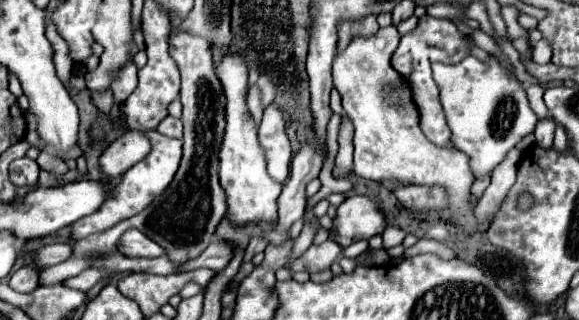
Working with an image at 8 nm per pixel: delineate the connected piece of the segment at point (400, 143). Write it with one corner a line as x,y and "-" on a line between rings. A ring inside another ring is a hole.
394,25
378,29
372,37
354,37
344,51
338,51
332,65
334,87
342,97
344,113
354,125
354,175
362,179
382,181
400,179
416,185
442,185
448,191
450,209
456,213
458,221
470,229
480,231
474,217
474,205
470,203
470,187
474,175
468,165
468,155
448,147
438,147
430,143
420,125
418,109
412,101
408,83
392,69
390,57
398,47
400,33

